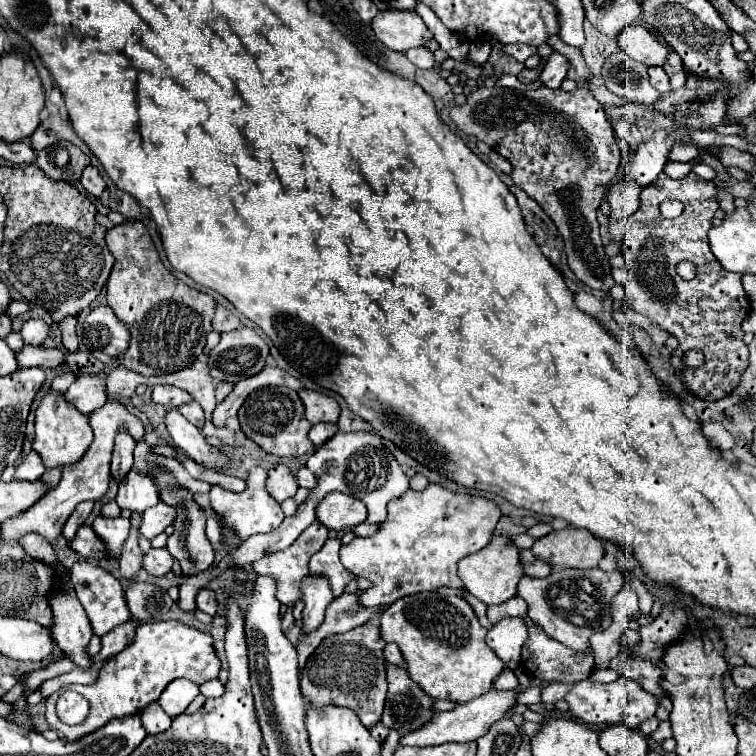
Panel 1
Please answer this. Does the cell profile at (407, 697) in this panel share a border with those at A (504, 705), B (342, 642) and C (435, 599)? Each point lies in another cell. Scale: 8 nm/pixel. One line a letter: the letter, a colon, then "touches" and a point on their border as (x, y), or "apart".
A: touches (418, 726)
B: touches (386, 691)
C: touches (417, 685)

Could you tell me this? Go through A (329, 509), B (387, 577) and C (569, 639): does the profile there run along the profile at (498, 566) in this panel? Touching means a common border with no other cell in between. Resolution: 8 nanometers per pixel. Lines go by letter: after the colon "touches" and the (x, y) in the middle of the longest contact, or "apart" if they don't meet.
A: apart
B: touches (469, 555)
C: touches (518, 583)

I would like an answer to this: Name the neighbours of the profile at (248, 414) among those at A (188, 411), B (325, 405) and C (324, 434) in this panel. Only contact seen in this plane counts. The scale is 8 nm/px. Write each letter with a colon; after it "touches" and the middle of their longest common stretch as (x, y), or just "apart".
A: apart
B: touches (303, 408)
C: touches (310, 439)

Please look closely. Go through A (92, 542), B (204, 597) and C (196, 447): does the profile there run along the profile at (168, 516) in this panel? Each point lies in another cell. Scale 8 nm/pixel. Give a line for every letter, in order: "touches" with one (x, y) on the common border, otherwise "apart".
A: apart
B: apart
C: apart

